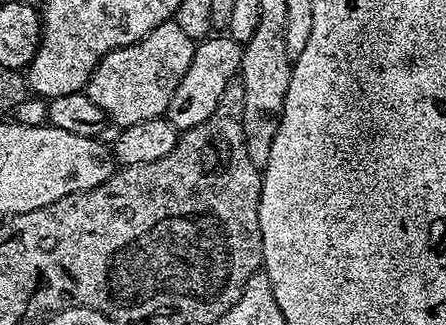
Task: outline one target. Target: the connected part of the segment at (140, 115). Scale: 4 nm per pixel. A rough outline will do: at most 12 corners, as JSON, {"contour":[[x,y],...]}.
{"contour":[[173,21],[106,55],[85,94],[119,129],[166,116],[196,40]]}

